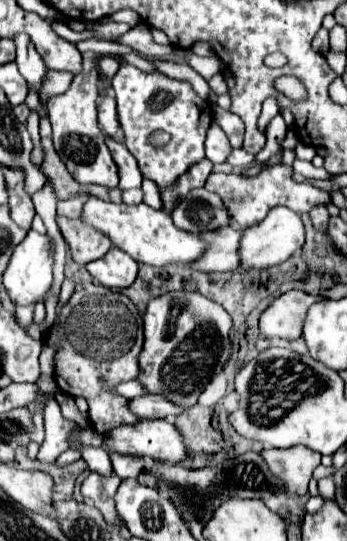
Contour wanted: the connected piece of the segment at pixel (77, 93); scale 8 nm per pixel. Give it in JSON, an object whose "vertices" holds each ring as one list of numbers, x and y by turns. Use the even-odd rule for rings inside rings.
{"vertices":[[85,53,81,75,75,75,71,87,63,95,55,95,47,101,47,113,53,127,53,145,67,165,69,173,79,183,97,183,113,189,119,183,119,175,117,165,105,145,105,133,97,125,97,83,97,59]]}

